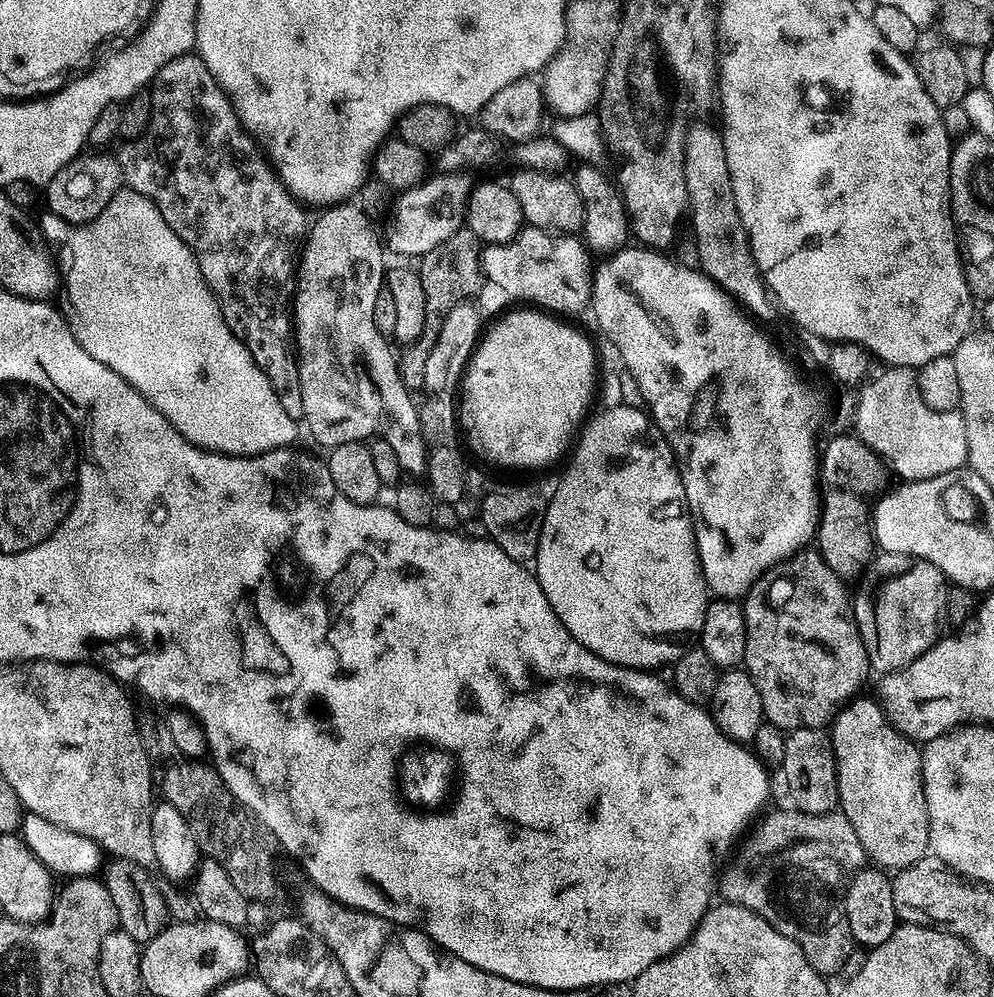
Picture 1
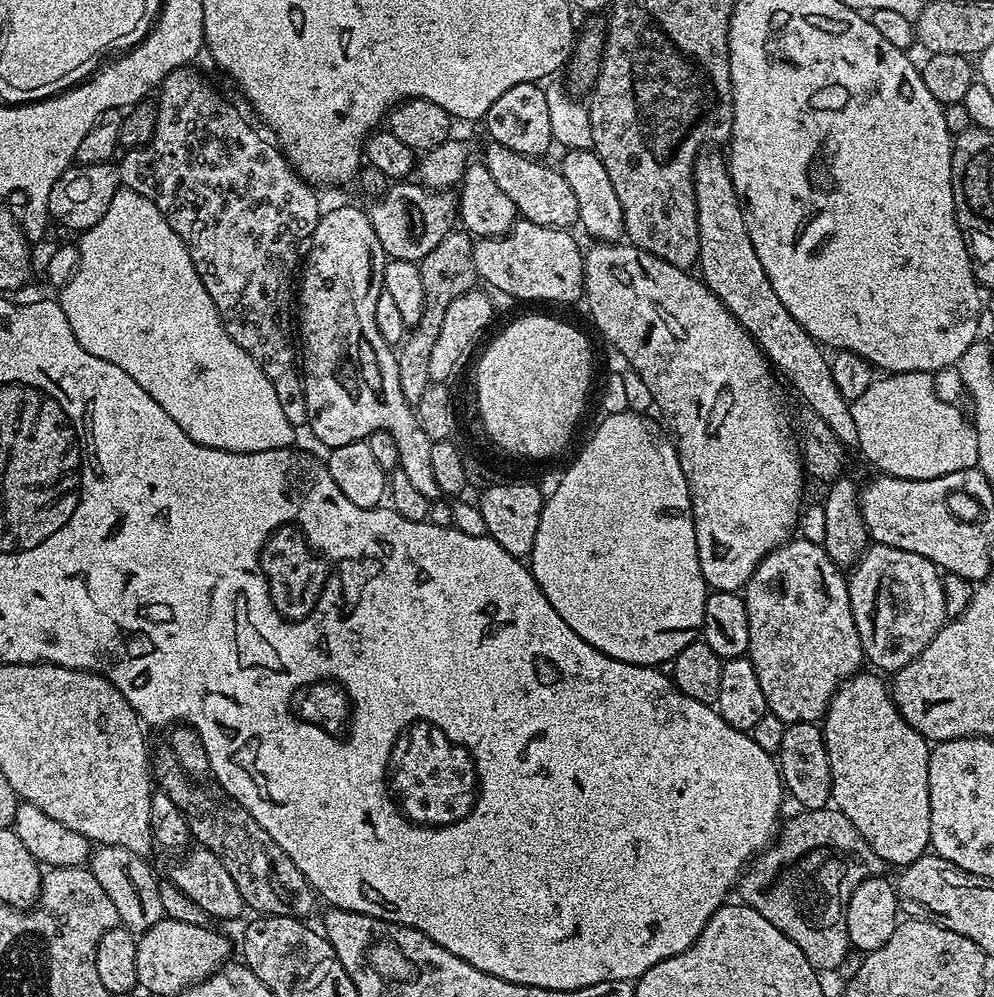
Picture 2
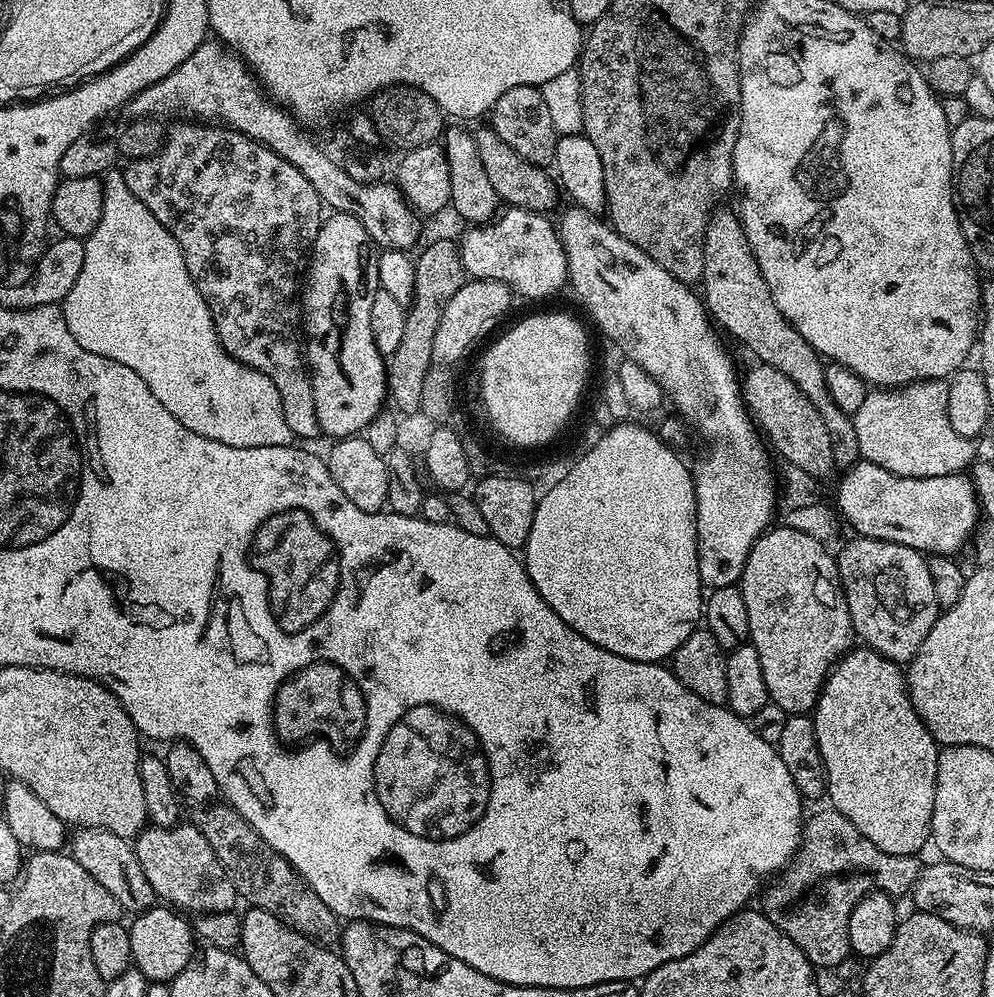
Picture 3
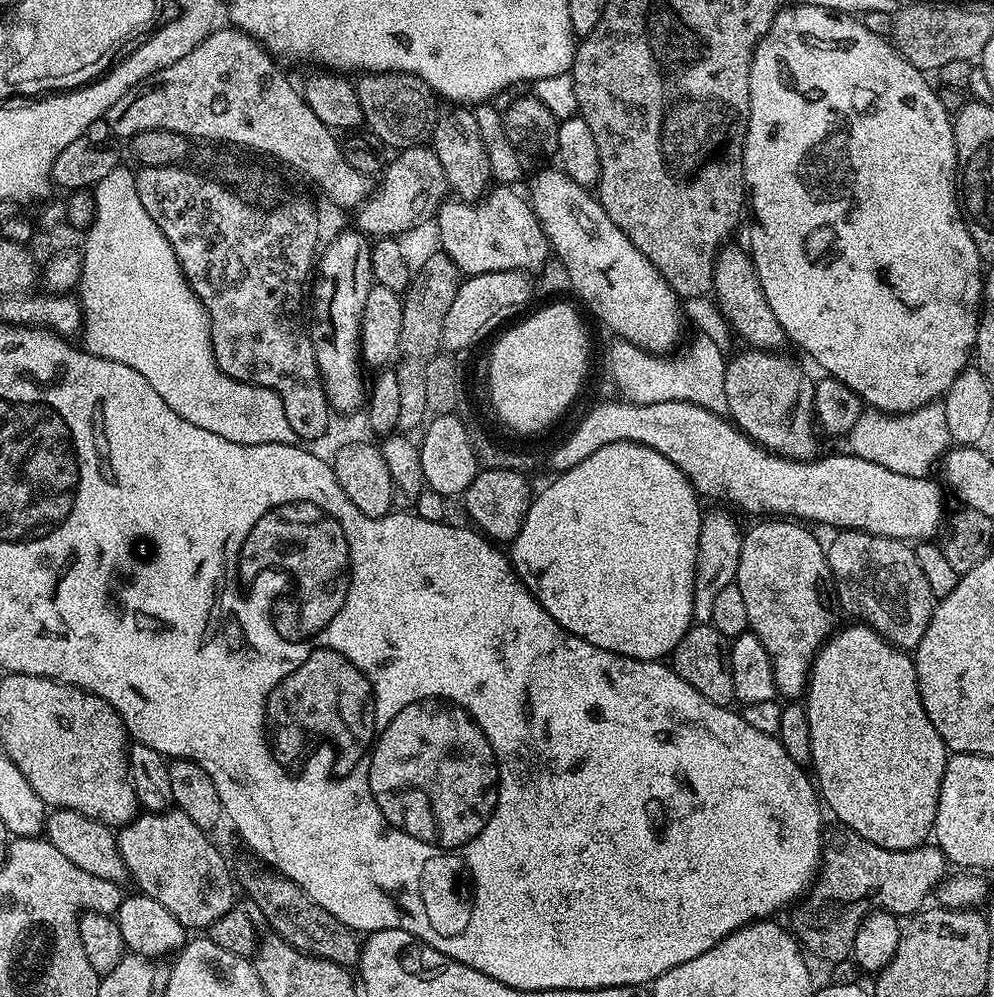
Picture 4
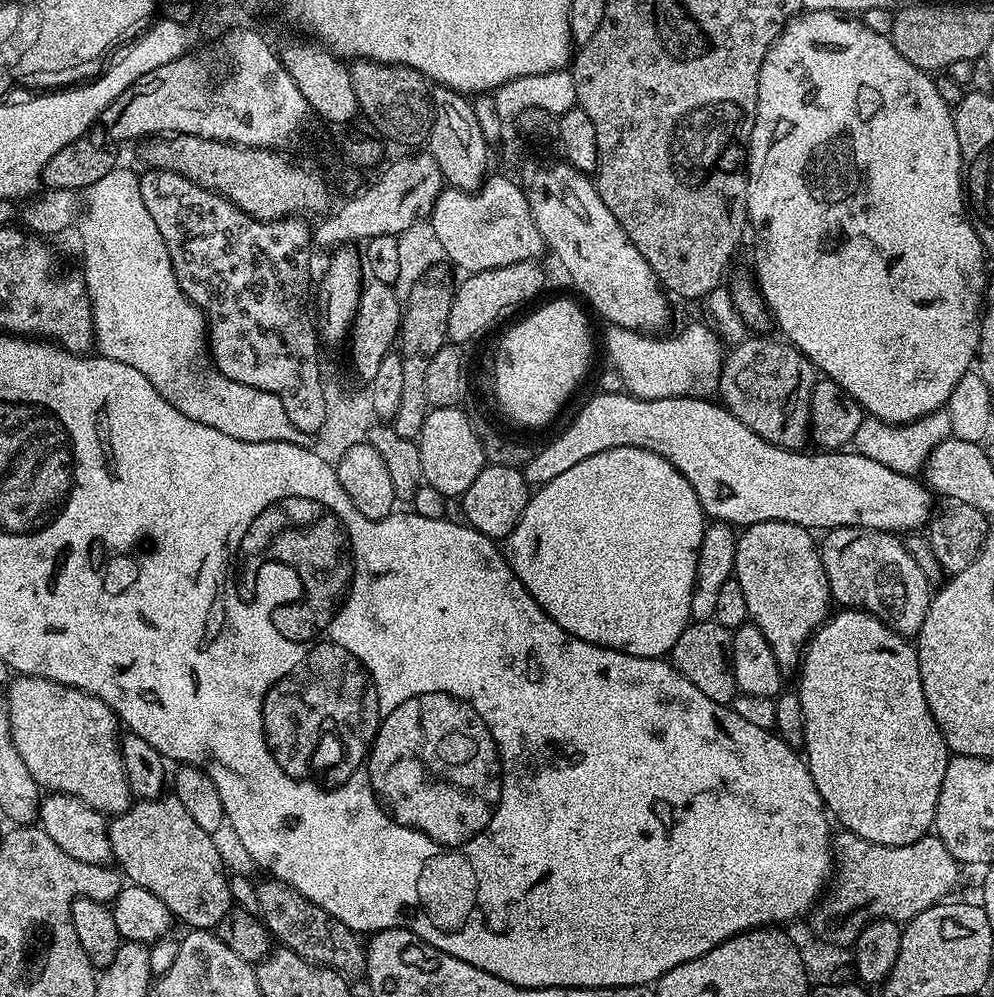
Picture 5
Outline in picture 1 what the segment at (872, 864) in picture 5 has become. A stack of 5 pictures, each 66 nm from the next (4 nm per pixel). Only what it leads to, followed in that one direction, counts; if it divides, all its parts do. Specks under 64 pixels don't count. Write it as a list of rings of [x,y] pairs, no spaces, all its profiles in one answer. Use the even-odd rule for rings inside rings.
[[[791,810],[792,812],[772,812],[744,841],[740,844],[740,849],[732,856],[732,861],[724,868],[724,873],[719,873],[718,890],[720,886],[721,901],[729,904],[737,904],[746,910],[750,910],[754,914],[758,914],[762,918],[766,918],[766,922],[770,922],[770,926],[774,926],[774,930],[778,930],[782,934],[786,934],[786,938],[790,938],[794,942],[800,944],[802,954],[806,954],[806,962],[810,962],[810,966],[814,966],[814,970],[825,978],[835,977],[839,973],[840,968],[846,962],[846,954],[848,949],[853,947],[854,941],[852,931],[848,925],[848,919],[844,913],[844,901],[842,899],[842,889],[846,884],[846,875],[844,876],[844,864],[856,864],[860,866],[865,863],[864,847],[862,842],[858,842],[858,834],[854,834],[854,826],[850,826],[850,822],[845,818],[843,812],[833,810],[826,814],[806,814],[799,810]]]

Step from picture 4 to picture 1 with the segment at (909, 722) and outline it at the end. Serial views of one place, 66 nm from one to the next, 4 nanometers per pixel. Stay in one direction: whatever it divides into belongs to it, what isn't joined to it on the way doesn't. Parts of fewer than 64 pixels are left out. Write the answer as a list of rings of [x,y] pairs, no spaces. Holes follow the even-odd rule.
[[[856,698],[845,704],[844,707],[836,713],[830,724],[832,749],[834,750],[834,758],[836,759],[836,781],[838,782],[838,794],[840,795],[838,808],[850,822],[850,826],[854,826],[854,834],[858,834],[858,842],[862,842],[865,857],[867,857],[875,867],[881,870],[909,868],[912,864],[917,864],[917,862],[929,851],[928,815],[926,814],[924,775],[920,772],[920,757],[922,752],[918,747],[917,741],[909,740],[907,736],[903,736],[898,729],[892,727],[892,725],[888,723],[888,719],[884,716],[884,711],[880,709],[880,705],[875,699],[860,699],[861,698]]]

